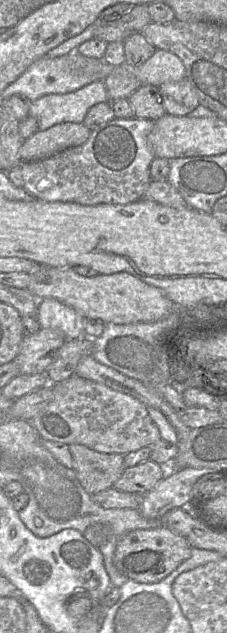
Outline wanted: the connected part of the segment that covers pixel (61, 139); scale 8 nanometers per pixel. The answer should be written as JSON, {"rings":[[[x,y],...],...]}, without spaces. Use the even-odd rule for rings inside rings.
{"rings":[[[64,122],[43,131],[37,130],[23,141],[19,157],[21,162],[49,157],[65,149],[83,144],[90,133],[91,129],[86,127],[83,122]]]}

